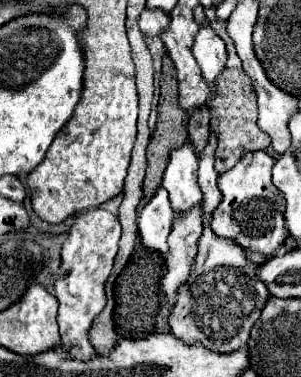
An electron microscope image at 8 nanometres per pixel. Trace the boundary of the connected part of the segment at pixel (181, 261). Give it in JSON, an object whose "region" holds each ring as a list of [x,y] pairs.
{"region":[[[198,206],[196,210],[192,210],[192,214],[184,214],[184,218],[174,218],[174,228],[168,238],[168,272],[162,280],[162,288],[170,303],[170,312],[176,304],[178,288],[186,282],[196,262],[198,238],[202,236],[202,216],[202,206]]]}

